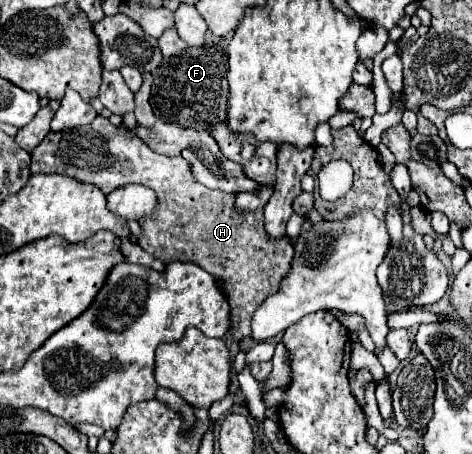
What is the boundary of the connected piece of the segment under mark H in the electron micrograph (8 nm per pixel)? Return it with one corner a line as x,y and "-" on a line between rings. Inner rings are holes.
96,116
92,124
66,130
66,132
50,132
34,150
32,150
32,174
64,174
70,178
76,178
80,182
90,182
96,184
104,194
116,190
118,186
124,184
142,184
146,188
152,188
158,196
158,210
154,216
148,216
148,220
140,220
138,224
144,230
144,236
138,238
142,242
142,248
150,252
154,258
162,260
164,264
174,262
174,260
190,260
198,266
202,266
206,272
210,272
214,278
222,278
226,284
226,294
228,302
232,308
232,334
236,340
242,340
250,336
252,332
252,314
254,310
274,292
278,292
282,280
290,272
294,248
290,240
284,238
268,238
264,232
264,212
252,212
252,214
240,214
234,208
234,194
210,190
202,186
190,172
190,164
182,160
180,156
162,156
156,154
154,150
148,148
144,140
140,140
134,132
128,128
118,128
110,124
110,120

